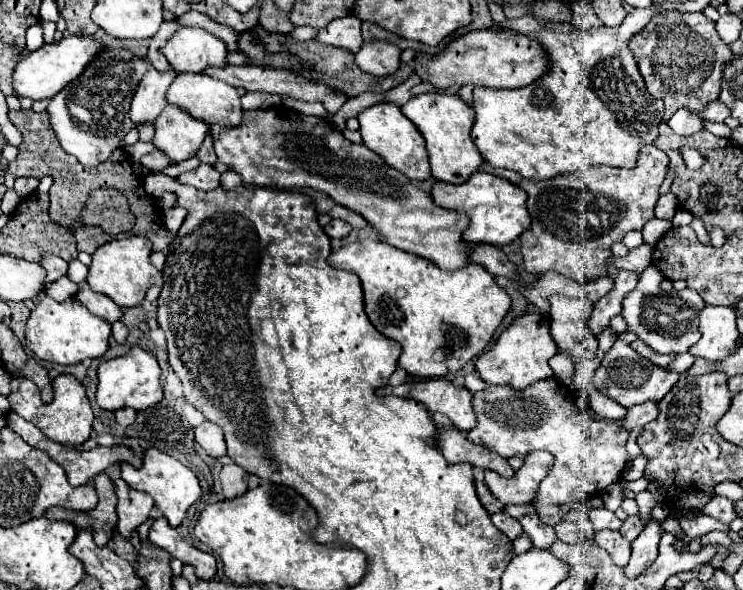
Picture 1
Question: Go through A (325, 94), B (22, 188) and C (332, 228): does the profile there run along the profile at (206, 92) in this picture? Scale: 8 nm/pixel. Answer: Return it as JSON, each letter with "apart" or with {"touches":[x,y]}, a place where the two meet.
{"A":{"touches":[220,79]},"B":"apart","C":"apart"}

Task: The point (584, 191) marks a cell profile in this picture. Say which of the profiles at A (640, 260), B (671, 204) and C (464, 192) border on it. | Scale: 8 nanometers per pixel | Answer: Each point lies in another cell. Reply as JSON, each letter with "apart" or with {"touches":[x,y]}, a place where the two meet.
{"A":{"touches":[607,264]},"B":{"touches":[655,205]},"C":{"touches":[527,210]}}

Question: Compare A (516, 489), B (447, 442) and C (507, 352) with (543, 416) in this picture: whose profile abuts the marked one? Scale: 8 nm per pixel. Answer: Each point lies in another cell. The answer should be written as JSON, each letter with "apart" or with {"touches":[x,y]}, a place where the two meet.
{"A":{"touches":[549,470]},"B":{"touches":[485,447]},"C":{"touches":[519,390]}}

